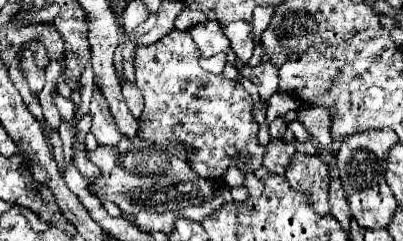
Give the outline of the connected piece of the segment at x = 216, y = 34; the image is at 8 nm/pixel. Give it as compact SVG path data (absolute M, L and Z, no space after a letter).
M207 21L207 23L201 23L197 27L193 27L191 31L191 37L195 39L199 51L203 57L213 57L217 53L227 53L231 49L231 43L229 39L225 37L221 25L217 21Z

